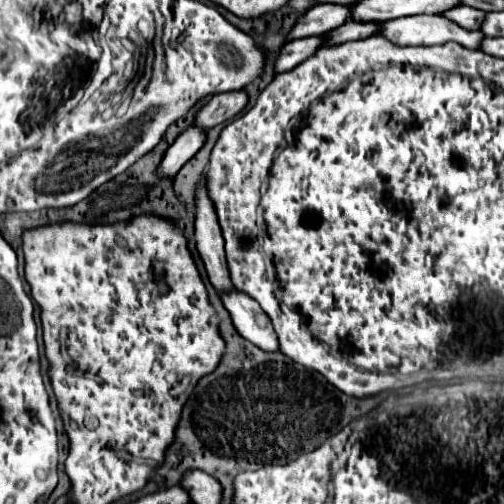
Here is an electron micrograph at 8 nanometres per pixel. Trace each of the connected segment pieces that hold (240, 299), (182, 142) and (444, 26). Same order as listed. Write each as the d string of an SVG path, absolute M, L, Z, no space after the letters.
M232 287L230 291L220 293L220 299L232 317L234 327L244 339L252 341L260 349L278 351L278 341L272 323L252 297Z
M188 127L166 151L166 155L162 157L162 163L158 165L156 169L156 177L158 179L172 179L180 169L182 165L192 159L196 155L196 151L204 145L204 139L206 139L206 133L198 127Z
M440 15L398 17L392 21L384 21L384 25L378 27L378 35L400 47L404 47L404 45L440 45L440 43L456 41L468 49L476 49L484 37L484 33L466 31Z

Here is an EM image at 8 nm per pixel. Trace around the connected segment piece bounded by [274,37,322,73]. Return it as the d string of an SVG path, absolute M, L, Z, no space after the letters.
M306 37L306 39L288 41L288 43L280 49L280 55L278 55L276 63L274 63L274 71L276 71L276 73L292 71L292 67L300 65L300 63L306 61L310 55L314 55L320 45L322 45L320 37Z

